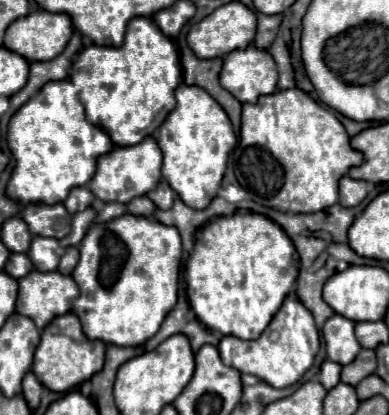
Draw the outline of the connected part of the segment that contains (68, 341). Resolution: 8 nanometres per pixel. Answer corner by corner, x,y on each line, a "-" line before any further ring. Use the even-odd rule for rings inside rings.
66,313
66,315
56,317
56,321
52,321
48,325
48,329
42,331
42,341
34,355
32,373
50,391
66,393
72,387
88,381
94,373
98,373
102,369
104,351
106,351
106,345
102,341
92,341
92,339
84,337
80,319
74,313

